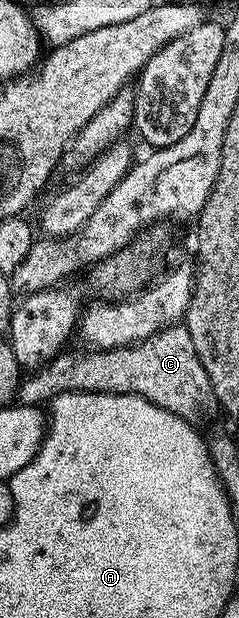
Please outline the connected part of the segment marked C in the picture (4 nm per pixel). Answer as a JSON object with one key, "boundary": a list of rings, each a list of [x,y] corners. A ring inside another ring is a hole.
{"boundary":[[[183,323],[173,324],[158,334],[146,338],[141,344],[131,344],[129,348],[110,350],[63,351],[55,356],[47,366],[25,375],[20,381],[16,400],[21,404],[47,405],[55,396],[67,392],[117,392],[141,396],[170,414],[200,426],[203,420],[220,412],[214,386],[206,378],[206,369],[194,351],[190,330]]]}

